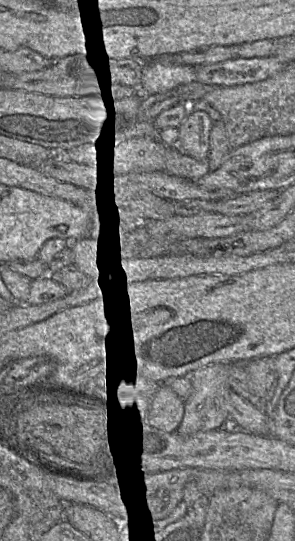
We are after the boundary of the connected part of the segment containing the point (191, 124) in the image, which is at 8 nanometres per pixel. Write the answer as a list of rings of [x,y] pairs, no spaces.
[[[193,110],[179,125],[179,137],[173,147],[197,159],[207,158],[211,150],[210,136],[213,124],[209,113]]]

